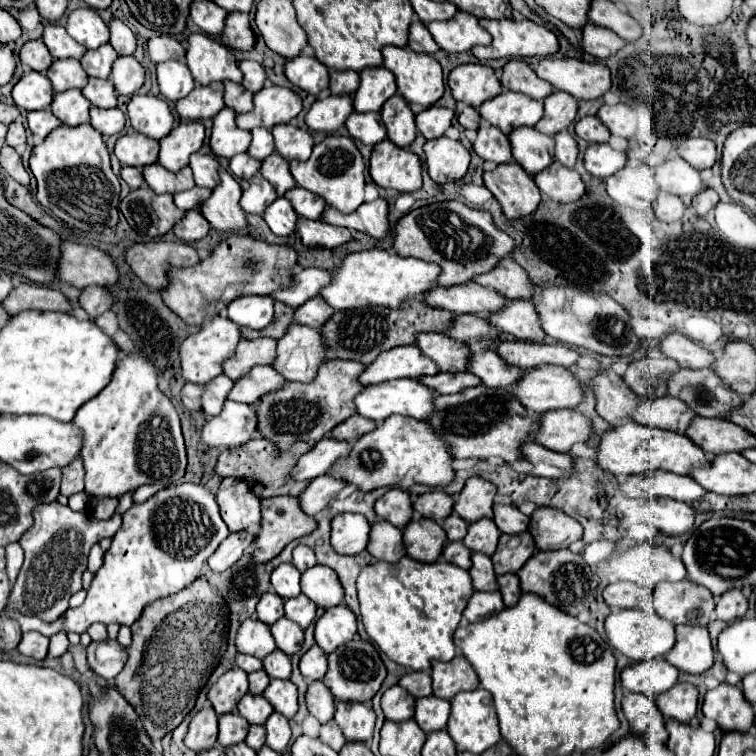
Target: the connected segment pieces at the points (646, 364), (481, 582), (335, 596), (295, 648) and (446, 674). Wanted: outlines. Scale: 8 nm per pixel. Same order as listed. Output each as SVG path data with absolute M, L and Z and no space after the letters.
M641 358L629 364L623 380L637 396L663 396L665 378L677 372L677 362L669 358Z
M473 554L473 568L469 570L471 578L473 578L473 588L475 590L499 590L497 584L497 576L493 572L493 562L489 556L485 554Z
M313 566L301 576L301 590L319 608L333 608L343 602L343 586L329 566Z
M285 616L279 618L273 626L271 626L271 634L277 642L277 648L283 650L285 654L295 654L299 652L301 644L303 644L303 630L299 624L295 624L293 620L287 620Z
M455 656L449 662L433 662L433 696L451 700L461 690L475 690L479 676L465 656Z

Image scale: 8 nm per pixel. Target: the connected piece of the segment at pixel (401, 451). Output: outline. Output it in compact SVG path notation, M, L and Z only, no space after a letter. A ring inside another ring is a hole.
M389 416L375 430L361 436L353 444L351 452L333 464L329 474L347 484L355 484L363 492L371 492L381 486L397 486L407 474L411 474L417 484L435 488L441 484L447 486L453 480L451 460L447 444L433 436L429 424L415 418Z

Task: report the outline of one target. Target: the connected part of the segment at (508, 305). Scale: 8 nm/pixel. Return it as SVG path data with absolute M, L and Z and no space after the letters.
M505 300L505 306L499 312L489 314L485 320L517 340L541 342L545 338L545 332L537 324L531 300Z

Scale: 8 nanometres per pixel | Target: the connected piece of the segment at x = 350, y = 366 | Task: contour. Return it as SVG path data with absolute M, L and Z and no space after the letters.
M325 360L313 382L287 382L275 392L263 394L259 402L255 402L259 434L271 444L275 444L277 452L287 452L299 440L305 440L313 446L323 436L327 436L337 424L355 414L353 398L363 388L361 384L357 384L357 376L363 370L365 366L357 362Z

